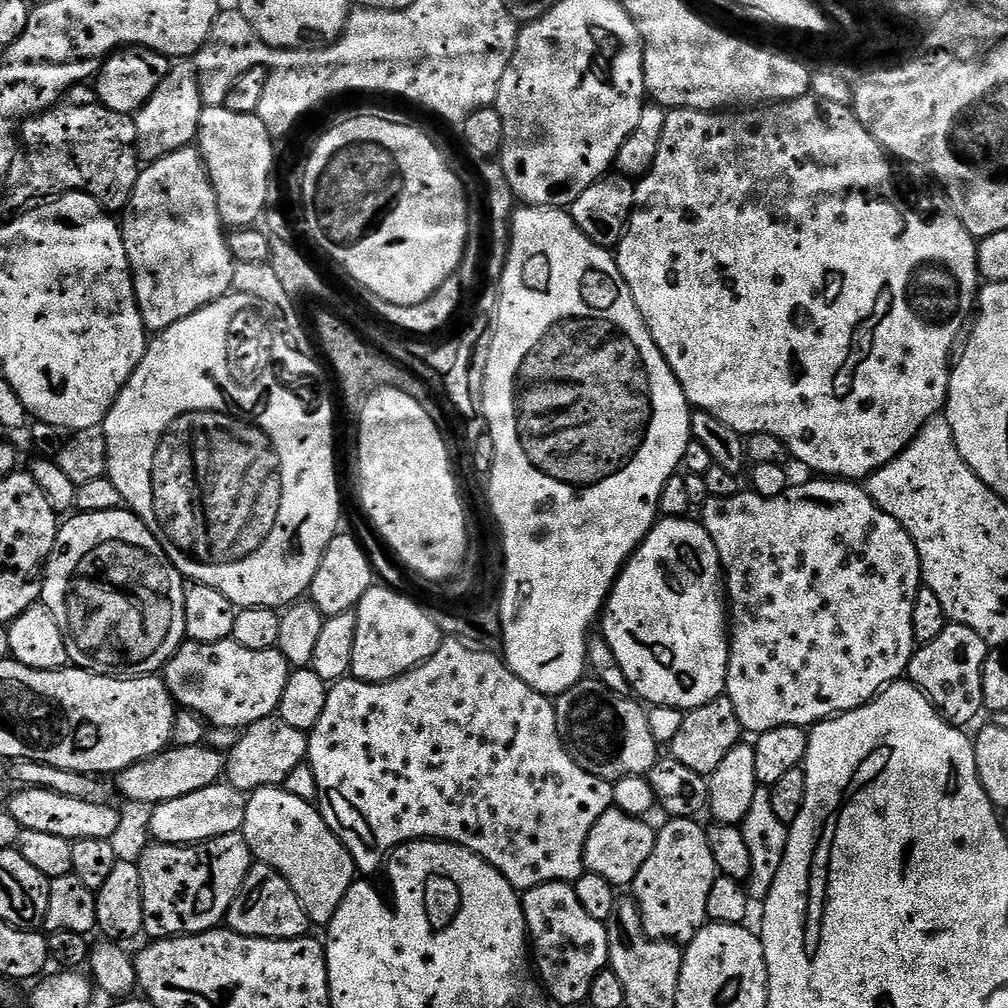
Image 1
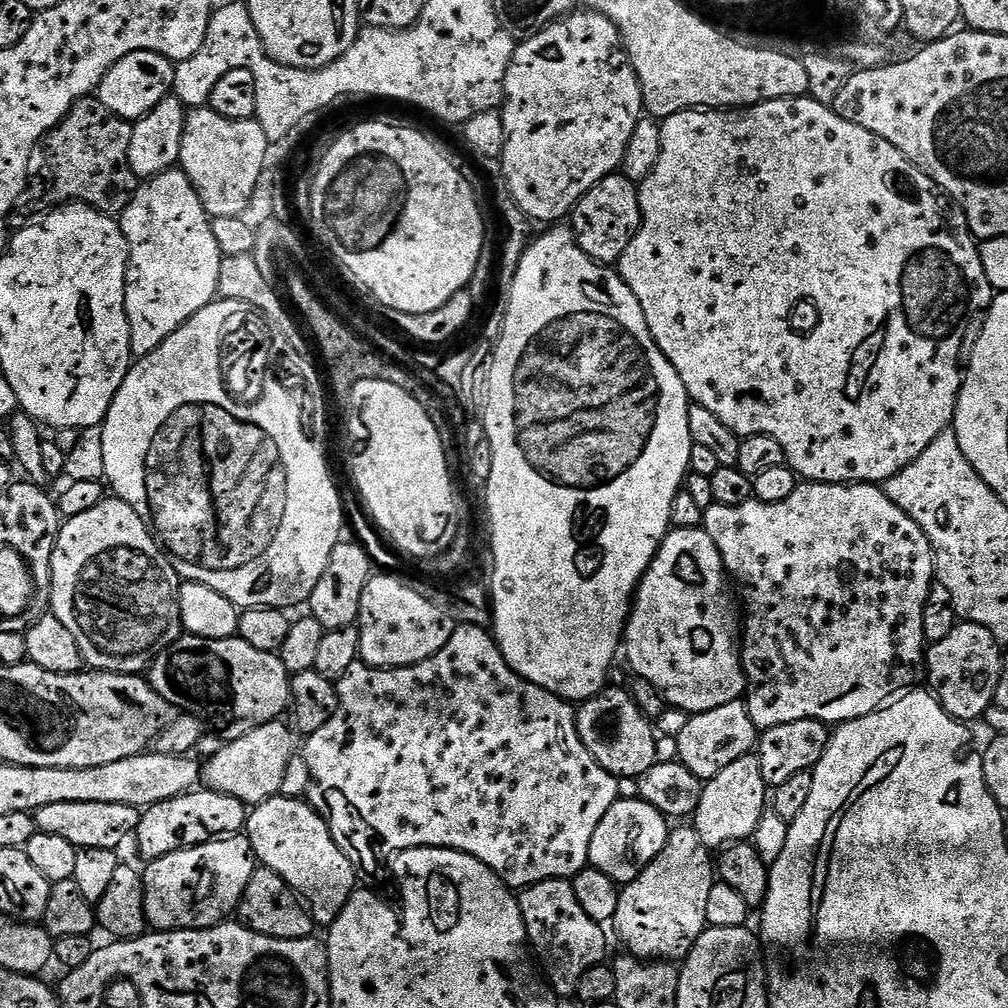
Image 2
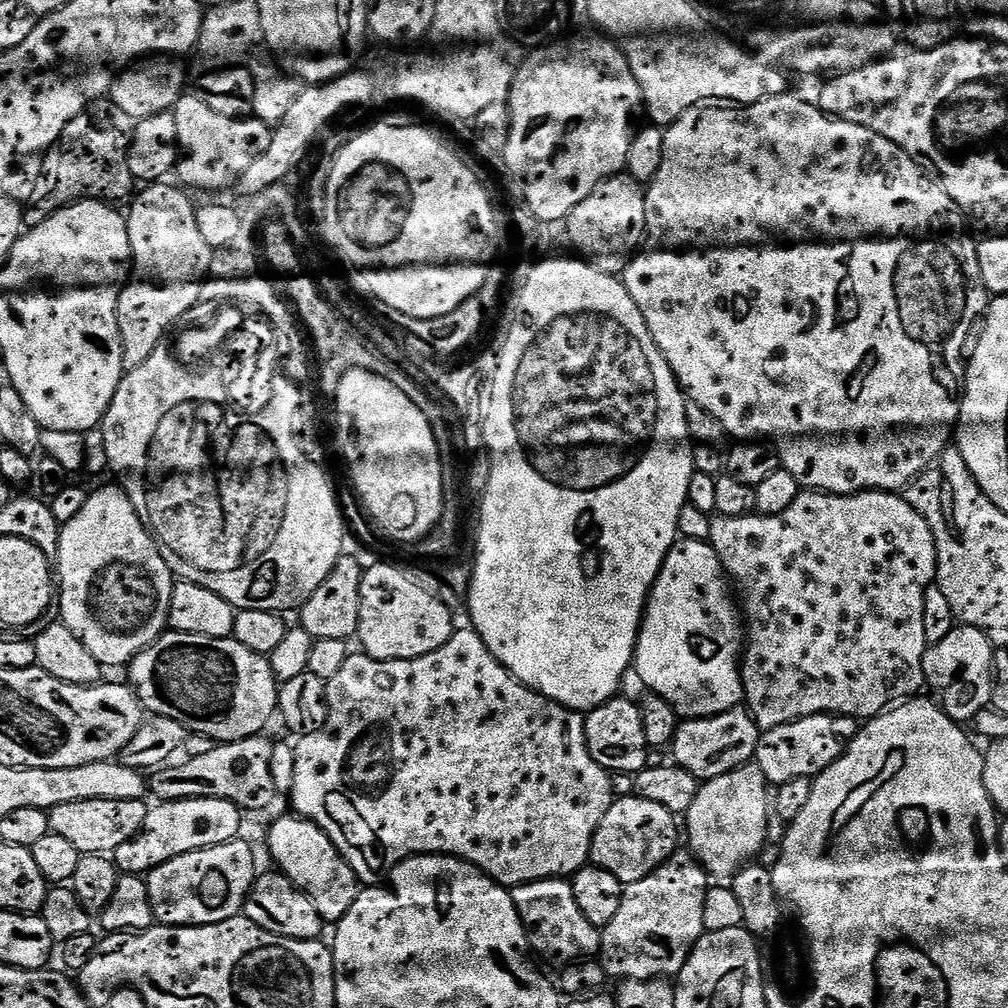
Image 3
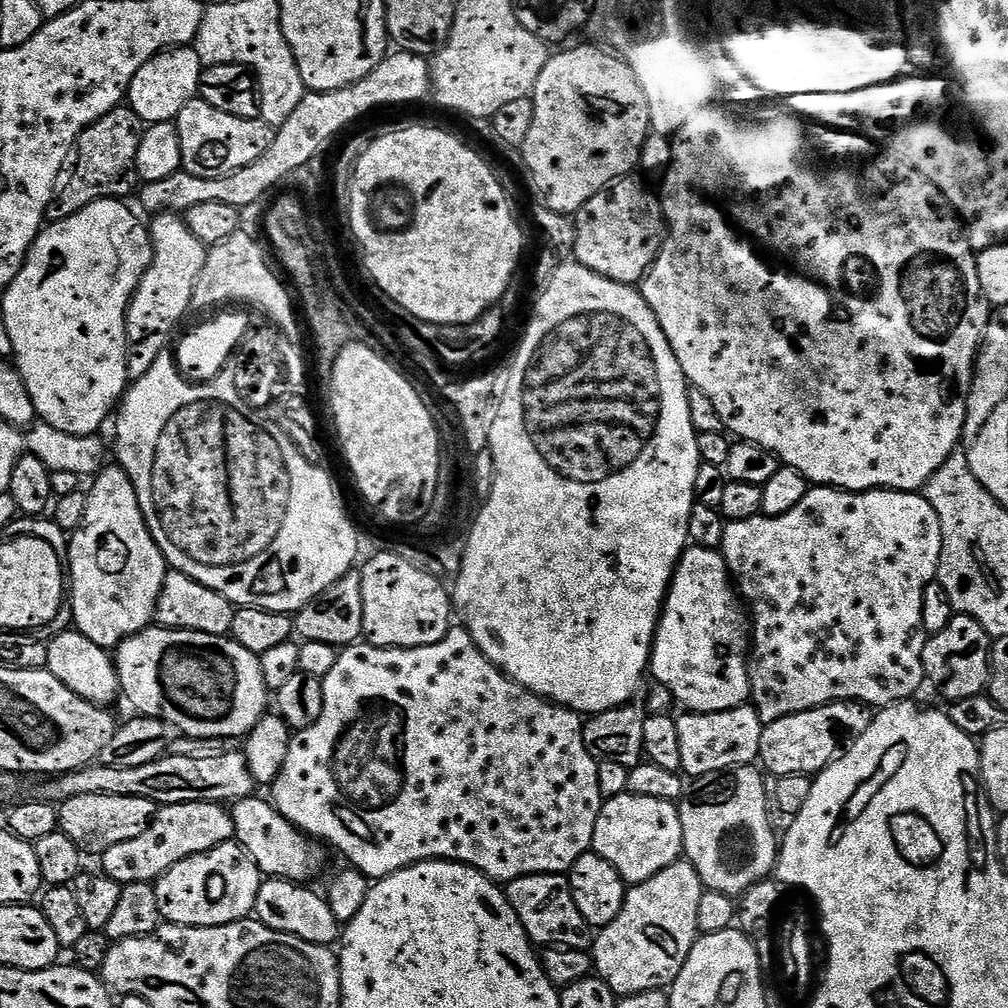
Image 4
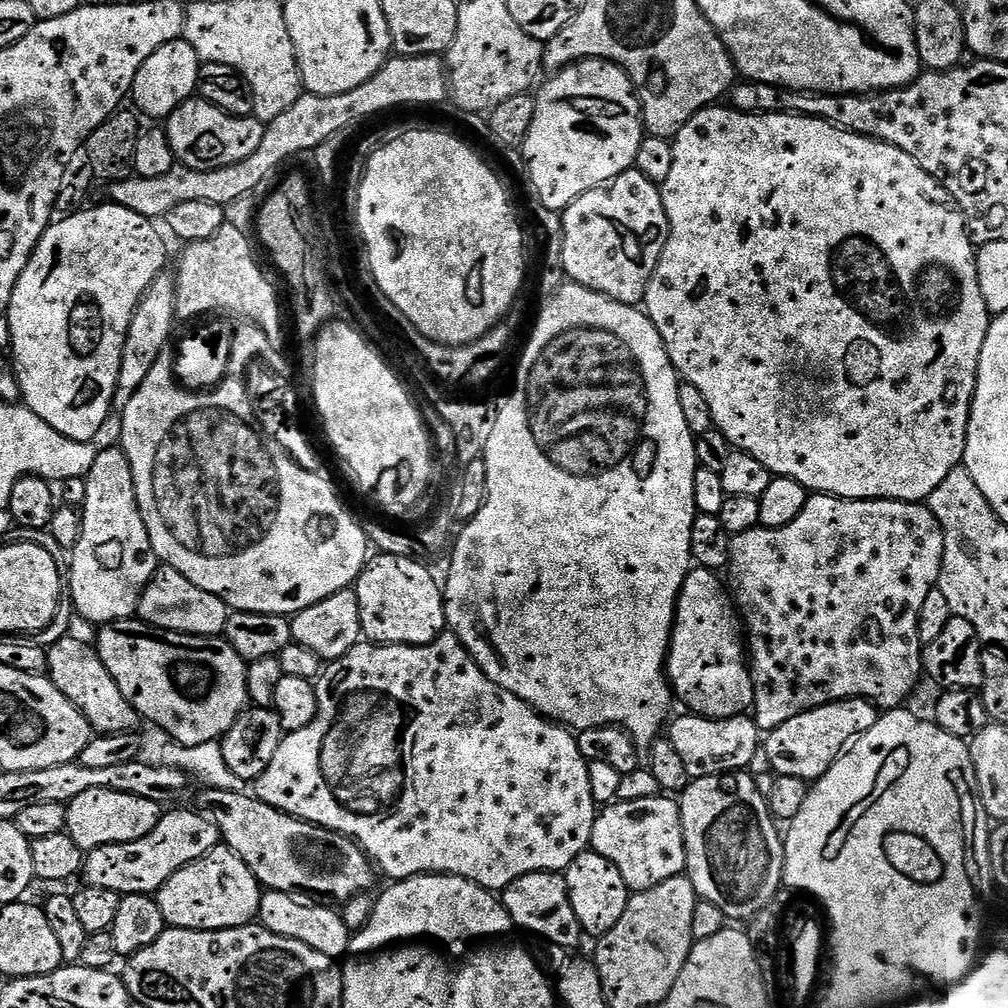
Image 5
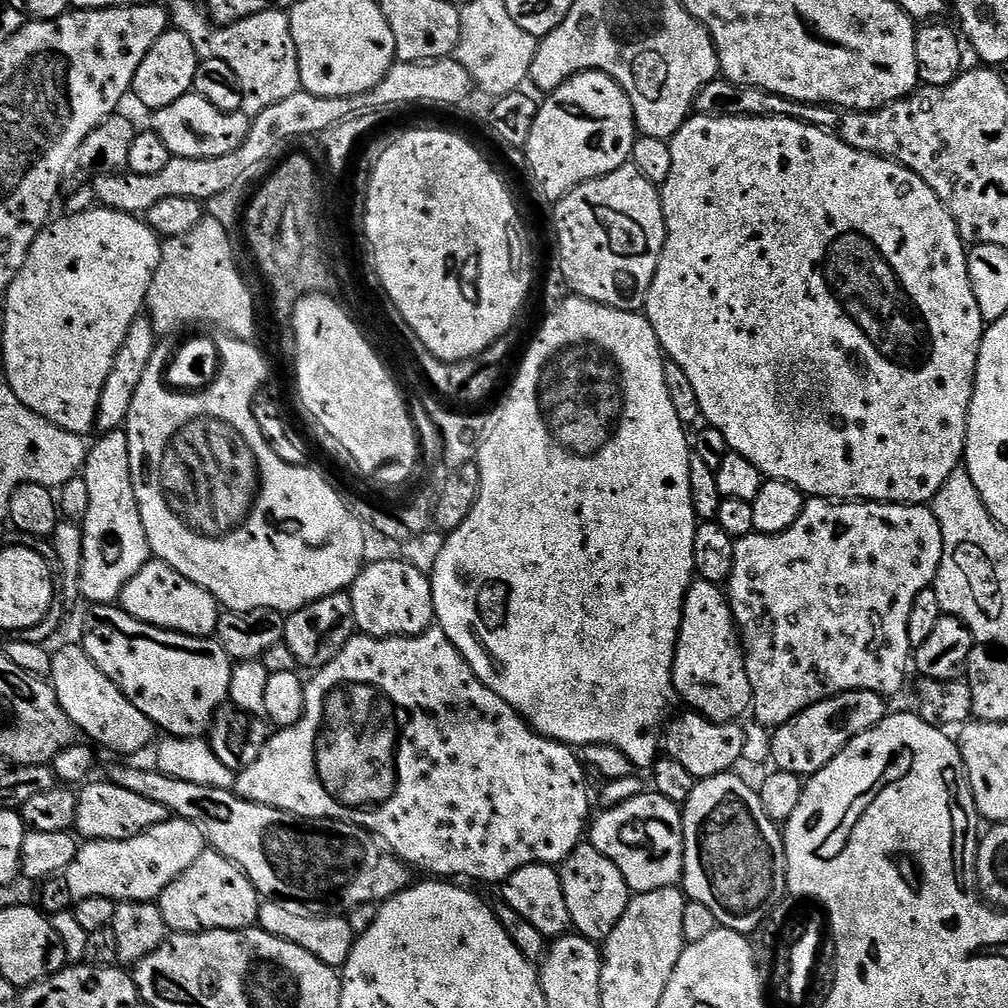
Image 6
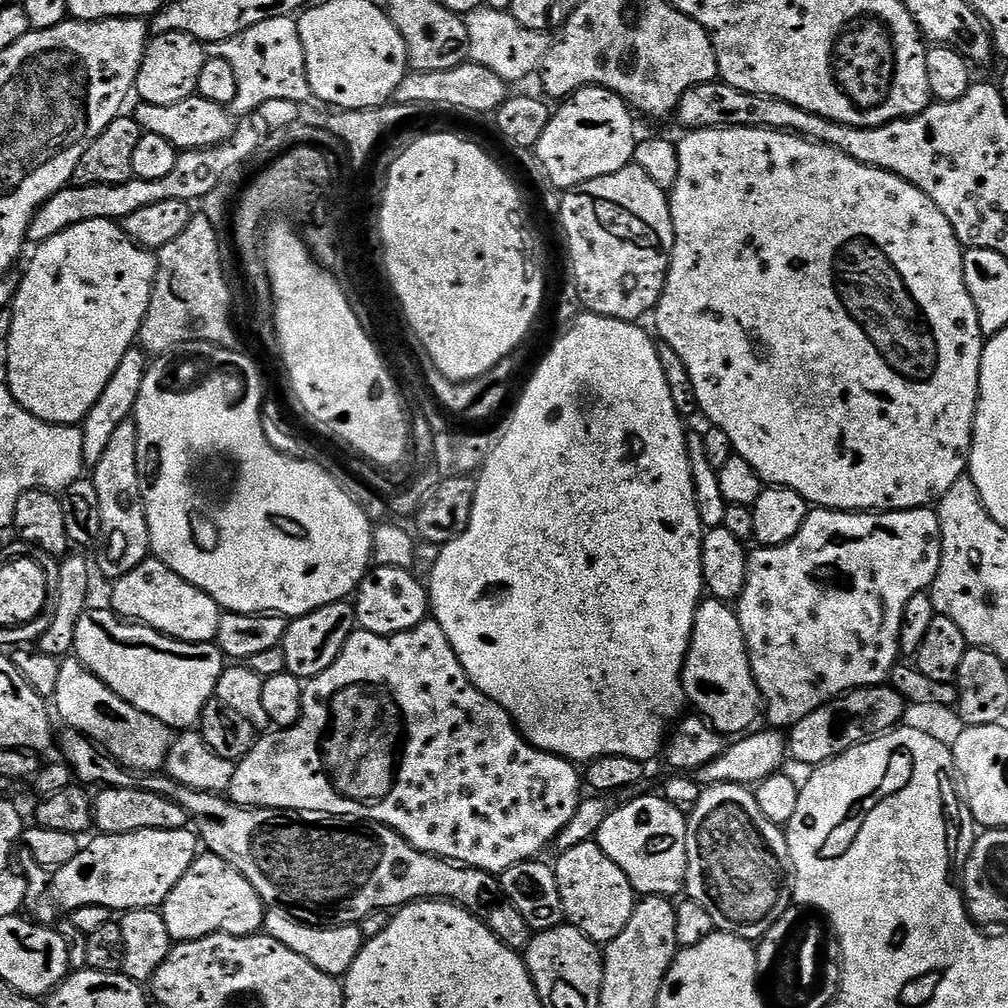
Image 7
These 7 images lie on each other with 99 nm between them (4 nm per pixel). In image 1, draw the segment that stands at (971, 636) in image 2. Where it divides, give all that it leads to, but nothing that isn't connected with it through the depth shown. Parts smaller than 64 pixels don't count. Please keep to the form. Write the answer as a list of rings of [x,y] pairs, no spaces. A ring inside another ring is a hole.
[[[945,624],[942,634],[934,642],[922,644],[912,653],[907,679],[927,696],[936,711],[953,726],[968,726],[979,712],[985,711],[982,698],[984,663],[980,661],[980,644],[983,639],[970,626]]]

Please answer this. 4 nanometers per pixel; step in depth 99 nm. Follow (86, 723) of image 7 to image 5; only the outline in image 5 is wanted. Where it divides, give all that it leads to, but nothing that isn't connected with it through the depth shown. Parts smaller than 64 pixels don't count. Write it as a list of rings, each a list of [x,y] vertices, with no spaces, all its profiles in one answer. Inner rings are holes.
[[[72,634],[65,635],[63,640],[48,649],[47,675],[52,684],[58,686],[58,690],[62,690],[62,694],[66,694],[74,706],[78,706],[97,733],[117,736],[123,732],[132,734],[137,731],[136,723],[141,723],[142,717],[136,713],[134,706],[130,706],[130,702],[126,702],[122,690],[118,690],[118,682],[110,678],[110,670],[106,670],[91,643],[83,644],[75,640]]]

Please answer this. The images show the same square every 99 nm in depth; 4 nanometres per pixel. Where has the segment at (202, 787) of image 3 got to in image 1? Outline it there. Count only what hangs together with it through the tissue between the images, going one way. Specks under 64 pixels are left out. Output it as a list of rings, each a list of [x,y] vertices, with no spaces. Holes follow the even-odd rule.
[[[273,714],[254,722],[239,733],[240,741],[226,756],[226,780],[239,792],[251,794],[259,788],[278,788],[290,778],[290,770],[305,763],[308,758],[308,738],[302,730],[282,722],[279,714]]]

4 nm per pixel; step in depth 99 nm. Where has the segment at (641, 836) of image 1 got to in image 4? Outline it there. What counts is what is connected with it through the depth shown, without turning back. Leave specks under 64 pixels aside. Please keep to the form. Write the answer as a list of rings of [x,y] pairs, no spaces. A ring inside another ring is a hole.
[[[623,794],[605,799],[600,807],[591,851],[610,862],[625,885],[641,884],[654,878],[654,874],[681,859],[683,850],[684,835],[680,810],[676,804],[662,802],[658,798]]]

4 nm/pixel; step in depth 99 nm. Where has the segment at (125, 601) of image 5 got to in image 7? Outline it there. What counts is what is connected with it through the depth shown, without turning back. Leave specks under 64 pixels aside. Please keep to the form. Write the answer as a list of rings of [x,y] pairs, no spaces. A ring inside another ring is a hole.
[[[135,419],[122,422],[122,426],[114,430],[106,450],[102,453],[102,458],[91,472],[91,482],[98,490],[100,540],[102,545],[104,544],[104,557],[99,558],[98,565],[106,577],[119,578],[137,568],[150,556],[148,519],[144,513],[144,499],[140,496],[138,430]]]

